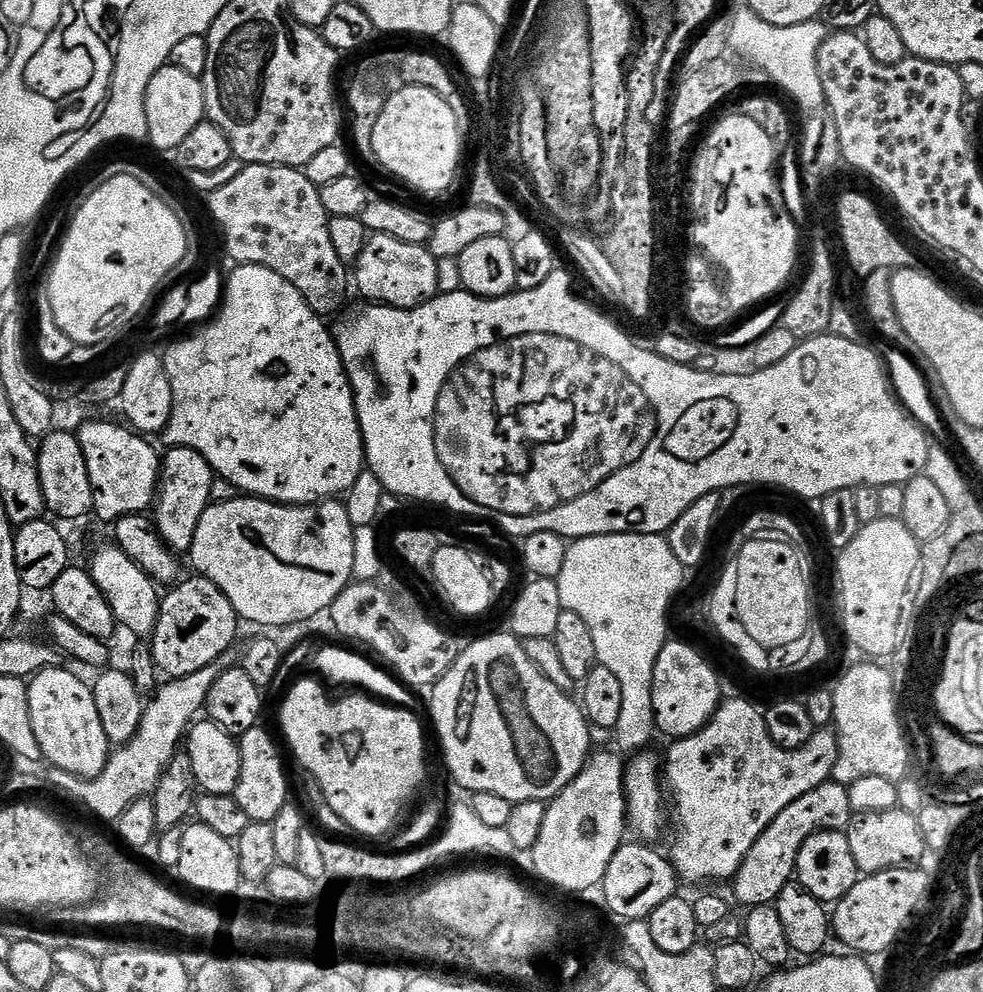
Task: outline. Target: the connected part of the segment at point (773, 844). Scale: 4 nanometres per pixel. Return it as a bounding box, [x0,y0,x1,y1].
[731,778,853,906]

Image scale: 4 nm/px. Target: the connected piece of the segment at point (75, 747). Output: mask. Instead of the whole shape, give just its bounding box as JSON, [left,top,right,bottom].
[28,667,110,778]

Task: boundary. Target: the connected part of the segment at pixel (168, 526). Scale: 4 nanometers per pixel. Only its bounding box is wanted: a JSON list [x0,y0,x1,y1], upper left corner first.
[154,446,214,554]

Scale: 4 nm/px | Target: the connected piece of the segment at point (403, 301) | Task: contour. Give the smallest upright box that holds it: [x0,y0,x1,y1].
[354,234,440,308]

